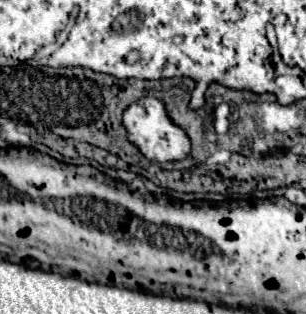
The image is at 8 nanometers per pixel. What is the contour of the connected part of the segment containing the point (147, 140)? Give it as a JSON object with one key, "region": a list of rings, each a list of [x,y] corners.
{"region":[[[143,97],[133,102],[123,113],[123,123],[127,127],[129,139],[139,147],[139,151],[151,161],[179,161],[189,157],[189,137],[185,131],[169,118],[162,101],[155,97]]]}

